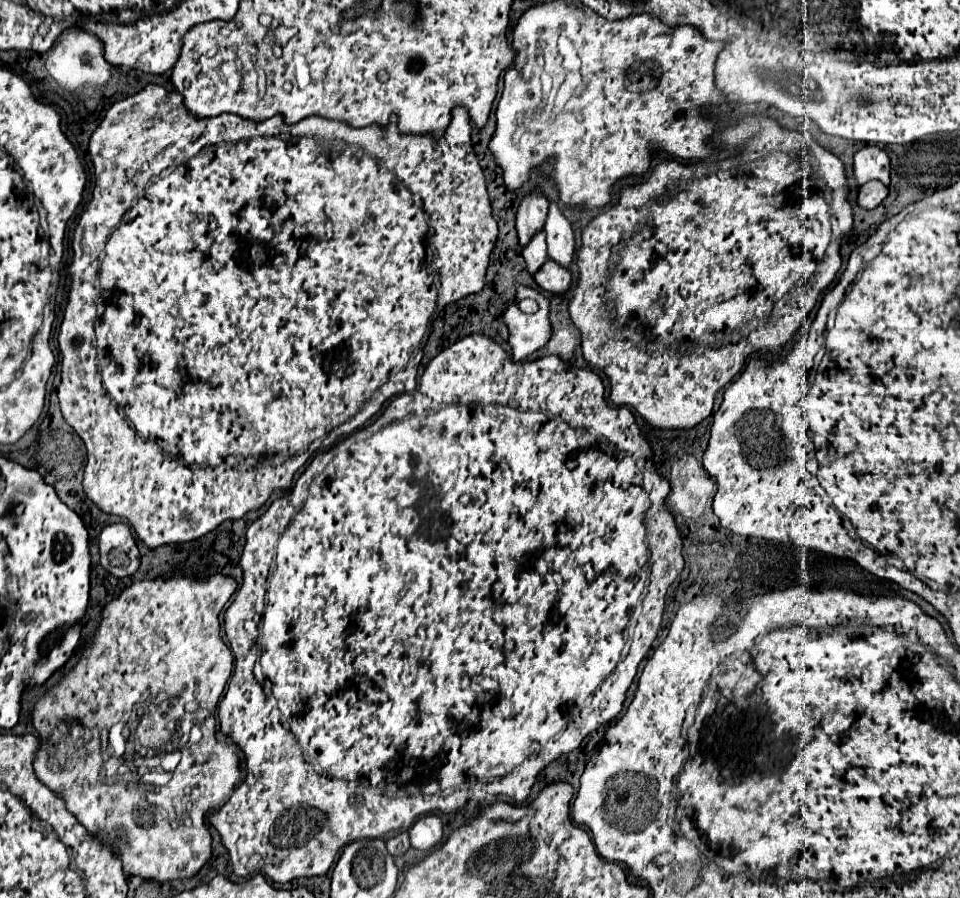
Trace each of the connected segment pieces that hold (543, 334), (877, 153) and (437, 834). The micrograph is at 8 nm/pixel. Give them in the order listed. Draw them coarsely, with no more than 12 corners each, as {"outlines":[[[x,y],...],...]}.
{"outlines":[[[517,294],[503,320],[515,360],[527,358],[551,338],[549,306],[523,314]],[[877,146],[853,158],[857,186],[879,180],[889,186],[889,156]],[[435,814],[411,826],[413,848],[431,850],[443,842]]]}

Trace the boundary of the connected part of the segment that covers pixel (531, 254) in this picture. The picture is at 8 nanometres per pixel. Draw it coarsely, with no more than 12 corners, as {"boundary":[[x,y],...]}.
{"boundary":[[545,232],[533,236],[523,248],[529,274],[549,260]]}

